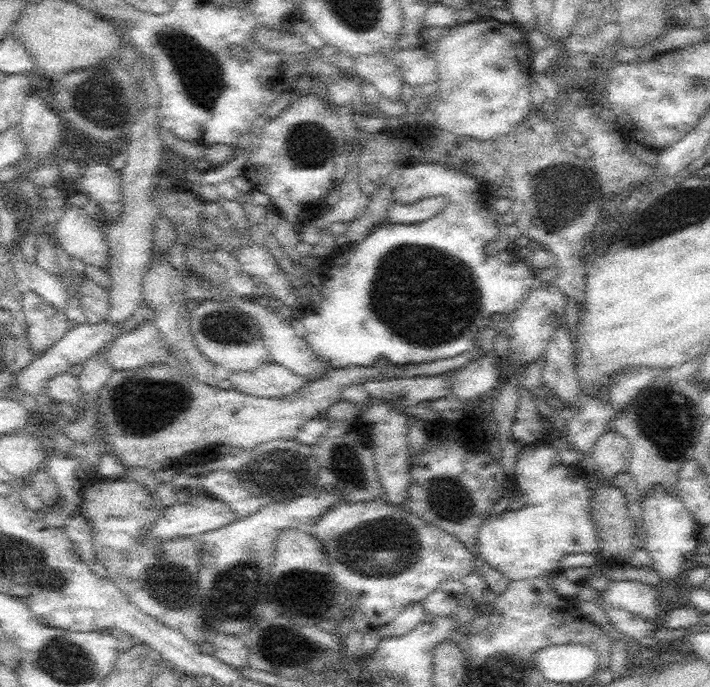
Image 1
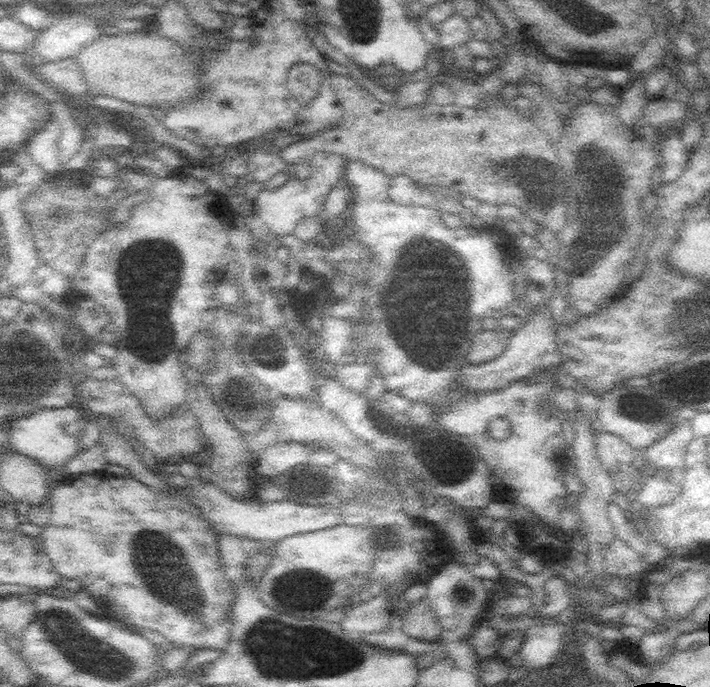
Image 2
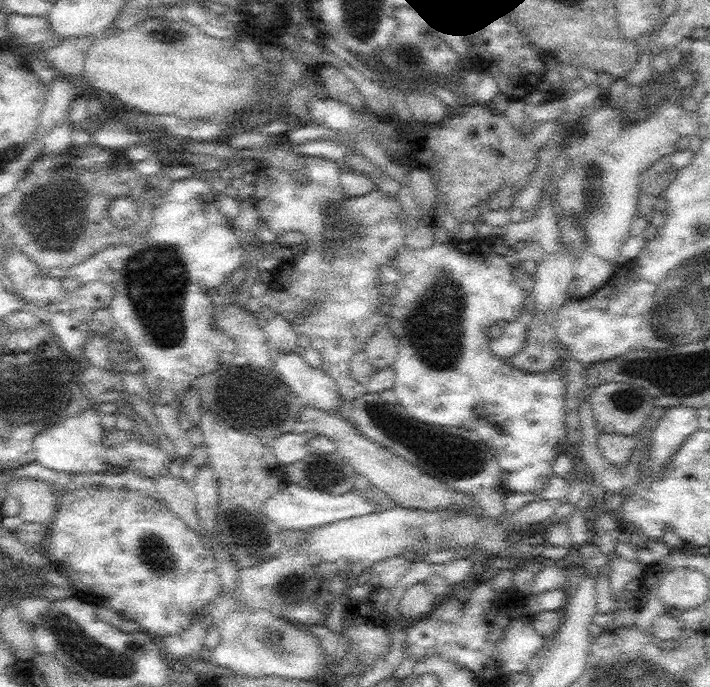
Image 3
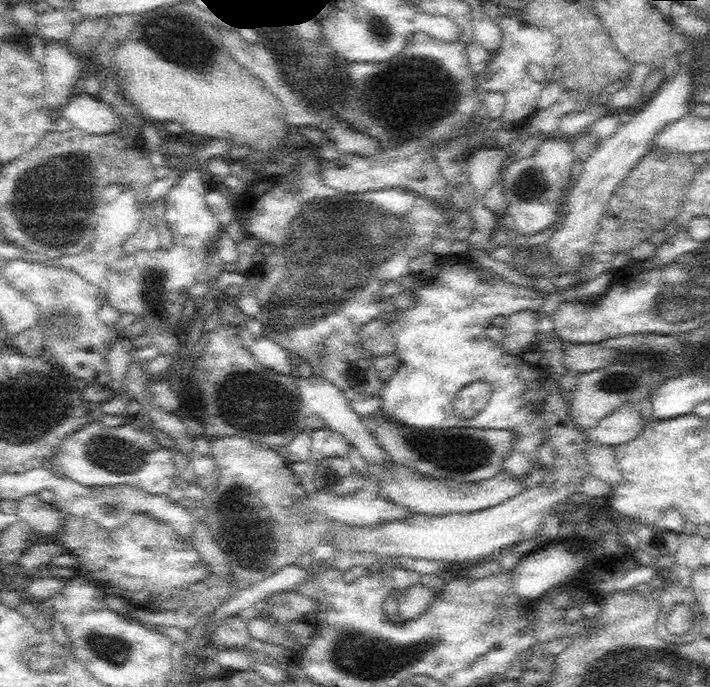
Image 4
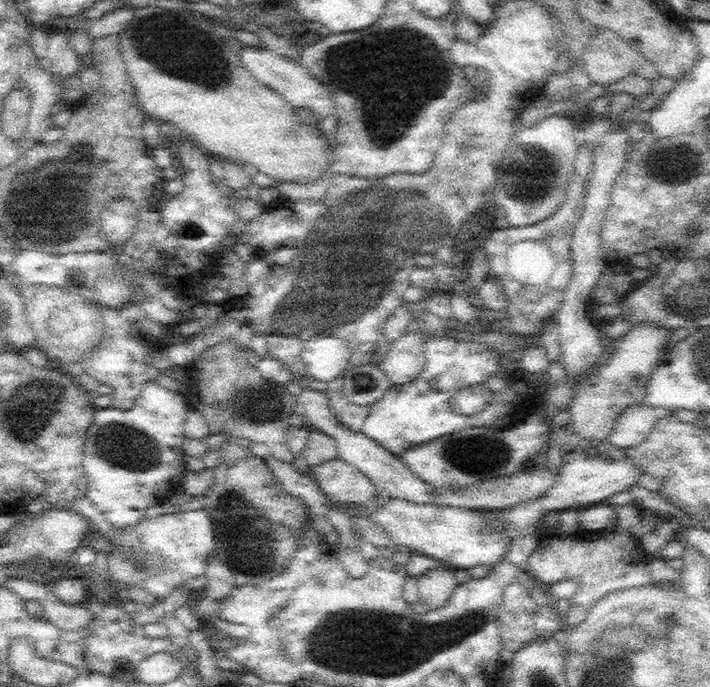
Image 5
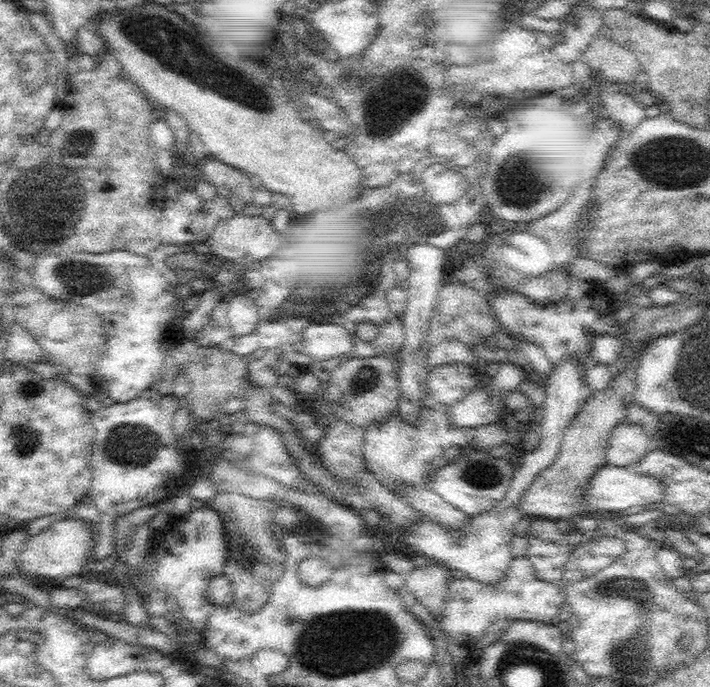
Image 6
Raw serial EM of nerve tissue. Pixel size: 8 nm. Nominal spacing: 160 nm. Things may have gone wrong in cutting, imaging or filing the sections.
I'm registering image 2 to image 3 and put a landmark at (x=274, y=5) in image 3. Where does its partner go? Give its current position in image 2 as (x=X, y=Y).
(x=284, y=11)

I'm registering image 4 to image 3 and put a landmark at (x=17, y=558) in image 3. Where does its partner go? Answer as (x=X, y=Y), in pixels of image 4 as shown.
(x=13, y=549)

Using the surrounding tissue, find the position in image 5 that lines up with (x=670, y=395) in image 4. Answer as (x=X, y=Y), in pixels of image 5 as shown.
(x=680, y=401)

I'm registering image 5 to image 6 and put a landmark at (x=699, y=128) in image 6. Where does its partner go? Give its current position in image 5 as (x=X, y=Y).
(x=700, y=129)

